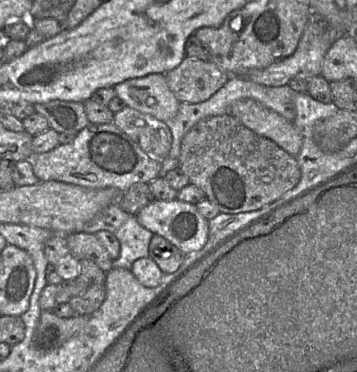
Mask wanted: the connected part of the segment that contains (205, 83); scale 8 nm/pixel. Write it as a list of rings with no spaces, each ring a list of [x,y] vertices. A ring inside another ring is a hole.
[[[185,57],[180,65],[164,74],[170,90],[181,103],[201,103],[208,100],[229,80],[229,75],[210,60]]]

